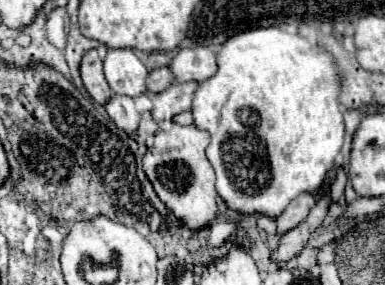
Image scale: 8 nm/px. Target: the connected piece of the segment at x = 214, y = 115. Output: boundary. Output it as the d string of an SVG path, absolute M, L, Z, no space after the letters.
M270 25L270 27L256 27L256 29L246 29L240 31L232 37L228 37L222 45L218 45L216 51L216 63L218 69L216 73L198 83L198 89L194 91L194 99L192 99L192 115L194 115L194 125L200 129L206 129L210 133L210 145L206 149L208 161L212 163L214 171L216 171L216 191L218 195L226 201L228 207L232 207L238 213L264 213L270 217L278 217L288 203L298 197L302 191L318 191L326 173L332 169L336 155L342 149L344 143L344 119L340 113L340 89L342 89L342 79L344 73L340 71L340 67L336 65L334 57L322 47L322 45L312 45L306 37L302 37L300 33L288 33L286 29L282 29L280 25Z

